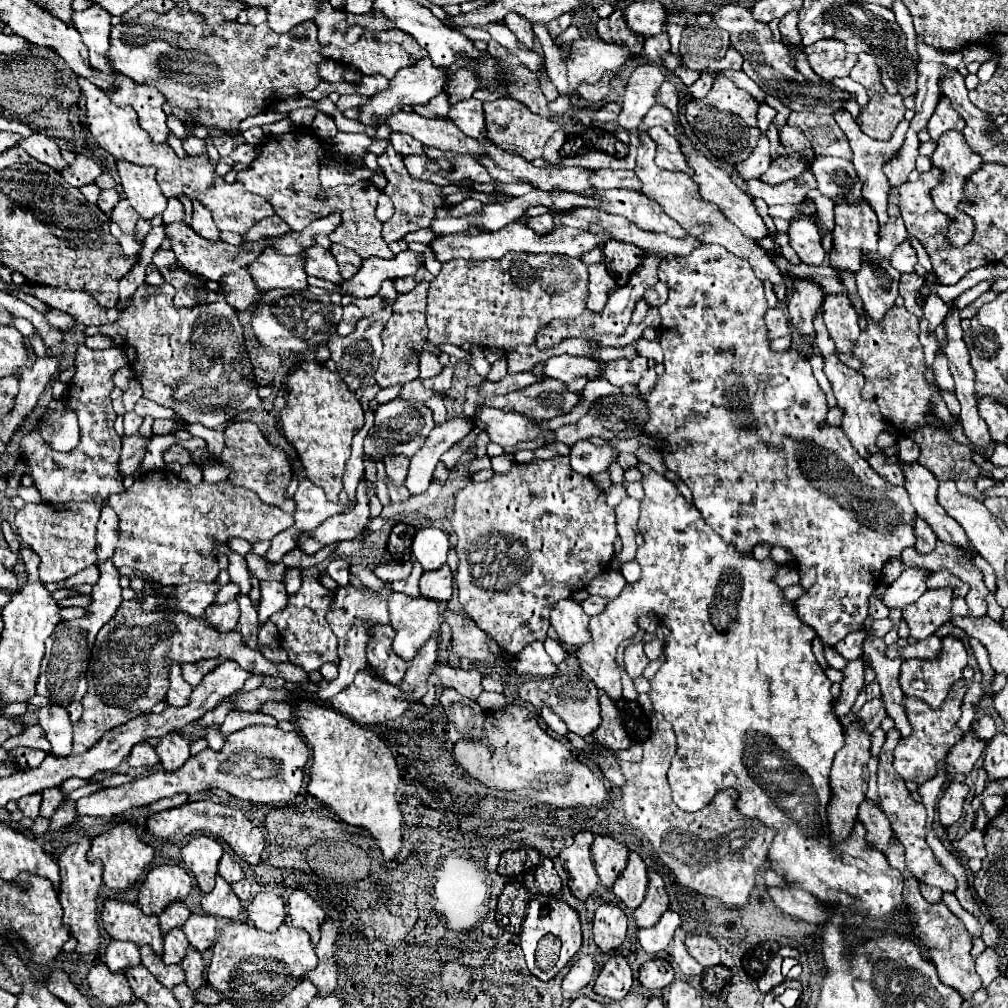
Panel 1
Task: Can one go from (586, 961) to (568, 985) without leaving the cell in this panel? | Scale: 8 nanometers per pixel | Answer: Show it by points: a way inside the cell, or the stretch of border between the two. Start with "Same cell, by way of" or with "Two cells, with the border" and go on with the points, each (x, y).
Same cell, by way of (582, 976)

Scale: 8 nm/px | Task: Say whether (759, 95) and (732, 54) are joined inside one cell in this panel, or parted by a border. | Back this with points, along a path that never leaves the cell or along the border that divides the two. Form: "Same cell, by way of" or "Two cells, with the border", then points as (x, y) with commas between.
Two cells, with the border (718, 74), (719, 72), (727, 71), (730, 69), (742, 69)

